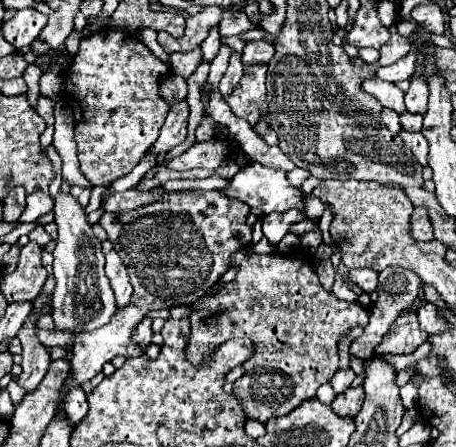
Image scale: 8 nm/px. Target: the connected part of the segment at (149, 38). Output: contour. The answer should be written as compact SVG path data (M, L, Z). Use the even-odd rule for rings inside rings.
M144 28L142 32L142 40L144 40L144 44L162 60L162 62L166 62L166 66L170 66L170 56L158 46L158 42L156 42L156 32L154 30L150 30L150 28Z

